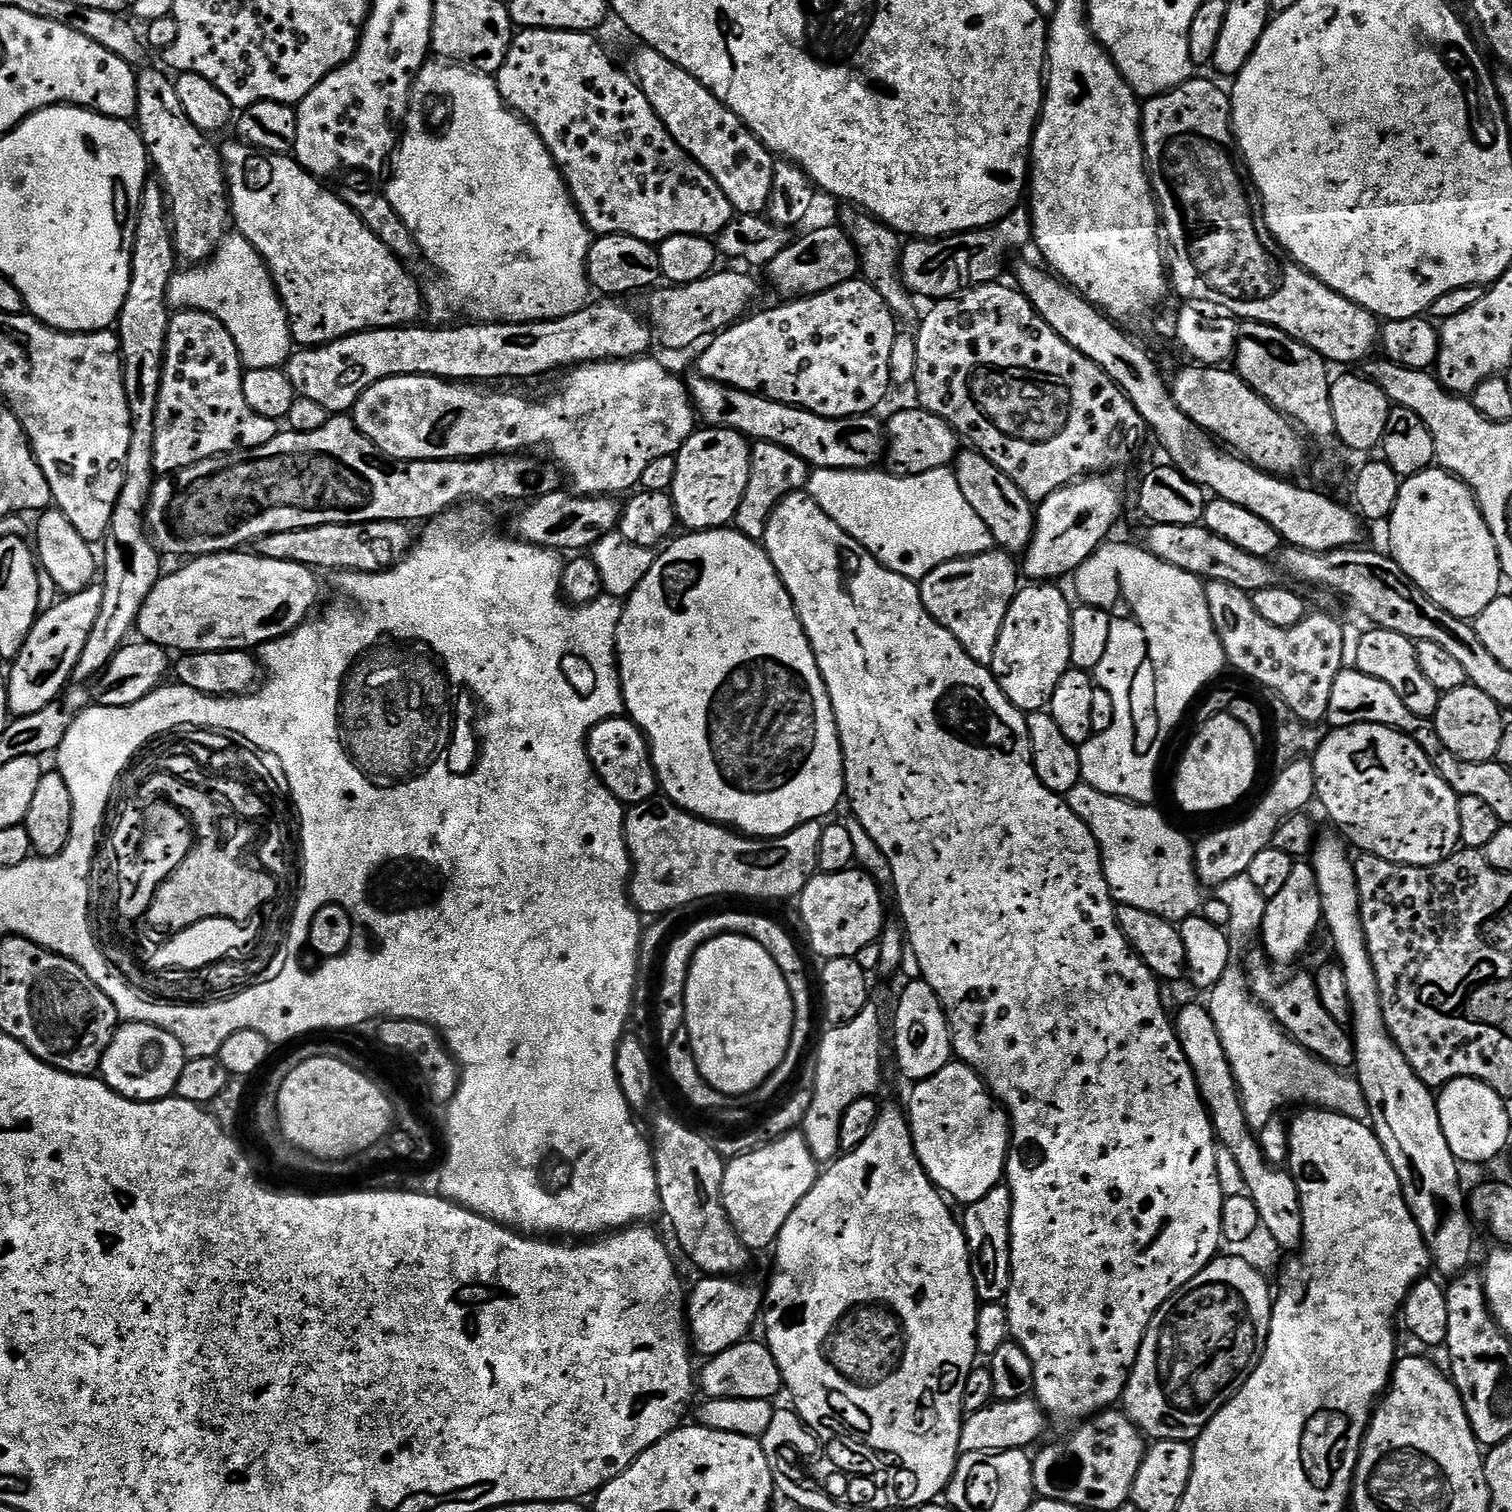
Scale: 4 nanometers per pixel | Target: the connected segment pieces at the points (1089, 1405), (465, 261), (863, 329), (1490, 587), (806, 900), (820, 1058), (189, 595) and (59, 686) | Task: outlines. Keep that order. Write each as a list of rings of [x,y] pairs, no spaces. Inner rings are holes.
[[[801,490],[801,491],[798,491],[798,492],[792,492],[792,493],[790,493],[790,495],[788,495],[788,496],[787,496],[787,497],[786,497],[786,498],[785,498],[785,500],[783,500],[783,502],[782,502],[782,503],[780,503],[780,504],[779,504],[779,505],[778,505],[778,507],[776,507],[776,508],[775,508],[775,509],[774,509],[774,510],[773,510],[773,512],[772,512],[772,517],[770,517],[770,519],[768,519],[768,525],[767,525],[767,526],[766,526],[766,534],[765,534],[765,535],[764,535],[764,538],[763,538],[763,541],[762,541],[762,547],[763,547],[763,549],[764,549],[764,551],[765,551],[765,552],[767,552],[767,554],[768,554],[768,557],[769,557],[769,558],[770,558],[770,562],[774,562],[774,570],[778,570],[778,574],[779,574],[779,575],[780,575],[780,577],[781,577],[781,578],[782,578],[782,582],[783,582],[783,583],[784,583],[784,585],[785,585],[785,586],[786,586],[786,590],[787,590],[787,591],[788,591],[788,593],[789,593],[789,594],[790,594],[790,598],[791,598],[791,599],[792,599],[792,601],[793,601],[793,602],[794,602],[794,606],[795,606],[795,607],[796,607],[796,612],[797,612],[797,614],[798,614],[798,615],[799,615],[799,616],[800,616],[800,621],[801,621],[801,622],[802,622],[802,626],[803,626],[803,627],[804,627],[804,629],[805,629],[805,630],[806,630],[806,634],[807,634],[807,635],[808,635],[808,641],[810,641],[810,643],[811,643],[811,644],[812,644],[812,649],[813,649],[813,650],[814,650],[814,658],[815,658],[815,659],[816,659],[816,661],[817,661],[817,662],[818,662],[818,670],[819,670],[819,671],[820,671],[820,673],[821,673],[821,674],[822,674],[822,678],[823,678],[823,679],[824,679],[824,681],[825,681],[825,682],[826,682],[826,690],[827,690],[827,691],[828,691],[828,693],[829,693],[829,694],[830,694],[830,698],[831,698],[831,699],[832,699],[832,709],[833,709],[833,710],[834,710],[834,718],[835,718],[835,719],[836,719],[836,729],[837,729],[837,730],[838,730],[838,734],[839,734],[839,735],[840,735],[840,749],[841,749],[841,750],[842,750],[842,754],[843,754],[843,755],[844,755],[844,790],[845,790],[845,793],[846,793],[846,800],[847,800],[847,803],[849,803],[849,802],[850,802],[850,803],[852,803],[852,808],[850,808],[850,812],[851,812],[851,815],[853,815],[853,816],[856,816],[856,817],[857,817],[857,818],[858,818],[858,822],[862,822],[862,826],[866,826],[866,834],[870,834],[870,838],[874,838],[874,842],[878,842],[878,850],[882,850],[882,854],[886,854],[886,858],[887,858],[887,859],[888,859],[888,861],[889,861],[889,862],[890,862],[890,866],[891,866],[891,867],[892,867],[892,882],[891,882],[891,887],[892,887],[892,888],[893,888],[893,889],[895,889],[895,888],[896,888],[896,904],[897,904],[897,906],[898,906],[898,907],[900,907],[900,916],[901,916],[901,918],[902,918],[902,919],[904,919],[904,924],[903,924],[903,923],[902,923],[902,928],[903,928],[903,931],[904,931],[904,932],[905,932],[905,933],[906,933],[906,944],[907,944],[907,947],[908,947],[908,948],[909,948],[909,949],[910,949],[910,952],[911,952],[911,955],[912,955],[912,952],[913,952],[913,954],[914,954],[914,955],[916,955],[916,964],[917,964],[917,966],[918,966],[918,967],[920,967],[920,972],[919,972],[919,975],[920,975],[920,976],[921,976],[921,977],[922,977],[922,978],[923,978],[923,980],[925,980],[925,981],[926,981],[926,982],[927,982],[927,984],[928,984],[928,985],[929,985],[929,986],[930,986],[930,990],[934,990],[934,994],[935,994],[935,995],[936,995],[936,996],[937,996],[937,998],[939,998],[939,999],[940,999],[940,1004],[941,1004],[941,1005],[942,1005],[942,1006],[943,1006],[943,1008],[944,1008],[944,1012],[945,1012],[945,1014],[947,1014],[947,1015],[948,1015],[948,1029],[949,1029],[949,1030],[951,1030],[951,1031],[952,1031],[952,1051],[953,1051],[953,1053],[954,1053],[954,1056],[955,1056],[955,1059],[956,1059],[956,1060],[957,1060],[957,1061],[959,1061],[959,1063],[962,1063],[962,1064],[969,1064],[969,1066],[970,1066],[970,1067],[971,1067],[971,1068],[972,1068],[972,1069],[973,1069],[973,1070],[975,1070],[975,1071],[976,1071],[976,1073],[978,1073],[978,1074],[979,1074],[979,1075],[980,1075],[980,1076],[981,1076],[981,1078],[983,1078],[983,1079],[984,1079],[984,1083],[985,1083],[985,1084],[987,1084],[987,1085],[988,1085],[988,1091],[989,1091],[989,1092],[991,1092],[991,1093],[992,1093],[992,1095],[993,1095],[993,1096],[995,1096],[995,1097],[996,1097],[996,1099],[997,1099],[997,1101],[999,1101],[999,1103],[1000,1103],[1000,1104],[1001,1104],[1001,1105],[1002,1105],[1002,1107],[1003,1107],[1003,1109],[1004,1109],[1004,1111],[1005,1111],[1005,1112],[1007,1112],[1007,1113],[1008,1113],[1008,1122],[1009,1122],[1009,1125],[1010,1125],[1010,1143],[1009,1143],[1009,1146],[1008,1146],[1008,1163],[1007,1163],[1007,1165],[1006,1165],[1006,1186],[1007,1186],[1007,1188],[1008,1188],[1008,1189],[1009,1189],[1009,1190],[1010,1190],[1010,1194],[1011,1194],[1011,1195],[1012,1195],[1012,1217],[1011,1217],[1011,1218],[1010,1218],[1010,1266],[1011,1266],[1011,1267],[1012,1267],[1012,1277],[1011,1277],[1011,1278],[1010,1278],[1010,1286],[1009,1286],[1009,1287],[1008,1287],[1008,1294],[1007,1294],[1007,1297],[1006,1297],[1006,1307],[1007,1307],[1007,1309],[1008,1309],[1008,1318],[1009,1318],[1009,1320],[1010,1320],[1010,1330],[1011,1330],[1011,1331],[1012,1331],[1012,1334],[1011,1334],[1011,1339],[1012,1339],[1012,1340],[1013,1340],[1013,1341],[1015,1341],[1015,1343],[1018,1343],[1018,1344],[1020,1344],[1020,1345],[1021,1345],[1021,1346],[1022,1346],[1022,1350],[1026,1350],[1026,1358],[1030,1358],[1030,1366],[1034,1366],[1034,1378],[1033,1378],[1033,1379],[1032,1379],[1032,1392],[1033,1392],[1033,1393],[1034,1393],[1034,1399],[1035,1399],[1035,1401],[1036,1401],[1036,1403],[1037,1403],[1037,1404],[1039,1404],[1039,1405],[1040,1405],[1040,1407],[1041,1407],[1041,1409],[1043,1409],[1043,1411],[1044,1411],[1044,1412],[1045,1412],[1045,1413],[1047,1413],[1047,1415],[1048,1415],[1048,1416],[1049,1416],[1049,1417],[1051,1417],[1051,1419],[1052,1419],[1052,1416],[1053,1416],[1053,1418],[1054,1418],[1054,1419],[1056,1419],[1056,1420],[1076,1420],[1076,1421],[1075,1421],[1075,1422],[1080,1422],[1080,1421],[1083,1421],[1083,1420],[1084,1420],[1084,1419],[1085,1419],[1085,1418],[1091,1418],[1091,1417],[1093,1417],[1093,1416],[1095,1416],[1095,1415],[1096,1415],[1096,1413],[1097,1413],[1097,1412],[1102,1412],[1102,1411],[1105,1411],[1105,1410],[1108,1410],[1108,1409],[1111,1409],[1111,1408],[1112,1408],[1112,1407],[1113,1407],[1113,1405],[1115,1405],[1115,1404],[1112,1404],[1112,1403],[1114,1403],[1114,1402],[1115,1402],[1115,1400],[1116,1400],[1116,1403],[1117,1403],[1117,1401],[1119,1401],[1119,1400],[1120,1400],[1120,1399],[1121,1399],[1121,1397],[1123,1397],[1123,1395],[1124,1395],[1124,1387],[1125,1387],[1125,1386],[1127,1386],[1127,1385],[1128,1385],[1128,1378],[1129,1378],[1129,1376],[1131,1376],[1131,1374],[1132,1374],[1132,1368],[1133,1368],[1133,1366],[1135,1366],[1135,1365],[1136,1365],[1136,1355],[1138,1355],[1138,1353],[1139,1353],[1139,1352],[1140,1352],[1140,1347],[1141,1347],[1141,1346],[1142,1346],[1142,1342],[1143,1342],[1143,1341],[1144,1341],[1144,1335],[1145,1335],[1145,1334],[1146,1334],[1146,1330],[1147,1330],[1147,1329],[1148,1329],[1148,1327],[1149,1327],[1149,1326],[1150,1326],[1150,1322],[1151,1322],[1151,1321],[1152,1321],[1152,1319],[1153,1319],[1153,1318],[1154,1318],[1154,1314],[1155,1314],[1155,1313],[1156,1313],[1156,1311],[1157,1311],[1157,1310],[1158,1310],[1158,1309],[1160,1309],[1160,1307],[1161,1307],[1161,1306],[1162,1306],[1162,1302],[1166,1302],[1166,1301],[1167,1301],[1167,1300],[1168,1300],[1168,1299],[1169,1299],[1169,1298],[1170,1298],[1170,1297],[1171,1297],[1171,1296],[1173,1296],[1173,1294],[1175,1294],[1175,1292],[1177,1292],[1177,1290],[1179,1290],[1179,1289],[1180,1289],[1180,1288],[1184,1288],[1184,1287],[1185,1287],[1185,1286],[1186,1286],[1186,1282],[1190,1282],[1190,1278],[1194,1278],[1194,1274],[1198,1274],[1198,1273],[1199,1273],[1199,1272],[1200,1272],[1200,1271],[1201,1271],[1201,1270],[1202,1270],[1202,1269],[1204,1269],[1204,1267],[1205,1267],[1205,1266],[1206,1266],[1206,1265],[1208,1265],[1208,1263],[1209,1263],[1209,1262],[1211,1262],[1211,1261],[1212,1261],[1212,1260],[1214,1260],[1214,1259],[1216,1259],[1216,1257],[1217,1257],[1217,1255],[1218,1255],[1218,1253],[1219,1253],[1219,1252],[1220,1252],[1220,1251],[1221,1251],[1221,1248],[1220,1248],[1220,1244],[1221,1244],[1221,1245],[1222,1245],[1222,1237],[1223,1237],[1223,1206],[1224,1206],[1224,1201],[1225,1201],[1225,1199],[1226,1199],[1226,1197],[1225,1197],[1225,1194],[1224,1194],[1224,1186],[1223,1186],[1223,1184],[1220,1184],[1220,1183],[1219,1183],[1219,1182],[1218,1182],[1218,1170],[1217,1170],[1217,1169],[1216,1169],[1216,1158],[1217,1158],[1217,1155],[1218,1155],[1218,1141],[1217,1141],[1217,1139],[1216,1139],[1216,1133],[1215,1133],[1215,1132],[1213,1132],[1213,1130],[1212,1130],[1212,1120],[1211,1120],[1211,1119],[1210,1119],[1210,1118],[1209,1118],[1209,1116],[1208,1116],[1208,1111],[1206,1111],[1206,1110],[1205,1110],[1205,1109],[1204,1109],[1204,1103],[1202,1103],[1202,1102],[1201,1102],[1201,1101],[1200,1101],[1200,1091],[1199,1091],[1199,1090],[1198,1090],[1198,1086],[1197,1086],[1197,1085],[1196,1085],[1196,1079],[1195,1079],[1195,1078],[1194,1078],[1194,1074],[1193,1074],[1193,1073],[1192,1073],[1192,1071],[1191,1071],[1191,1070],[1190,1070],[1190,1062],[1186,1062],[1186,1054],[1182,1054],[1182,1046],[1181,1046],[1181,1045],[1180,1045],[1180,1043],[1179,1043],[1179,1042],[1178,1042],[1178,1038],[1177,1038],[1177,1037],[1176,1037],[1176,1029],[1175,1029],[1175,1027],[1174,1027],[1174,1024],[1173,1024],[1173,1021],[1172,1021],[1172,1020],[1171,1020],[1171,1019],[1170,1019],[1170,1016],[1167,1016],[1167,1014],[1166,1014],[1166,1013],[1164,1013],[1164,1000],[1163,1000],[1163,998],[1162,998],[1162,997],[1160,997],[1160,987],[1162,987],[1162,984],[1161,984],[1161,981],[1160,981],[1160,980],[1159,980],[1159,979],[1158,979],[1158,977],[1157,977],[1157,976],[1155,976],[1155,974],[1153,974],[1153,973],[1152,973],[1152,972],[1151,972],[1151,970],[1150,970],[1150,969],[1148,969],[1148,968],[1147,968],[1147,966],[1145,966],[1145,965],[1144,965],[1144,963],[1143,963],[1143,962],[1142,962],[1142,958],[1141,958],[1141,957],[1140,957],[1140,956],[1139,956],[1139,955],[1138,955],[1138,954],[1137,954],[1137,953],[1136,953],[1136,952],[1135,952],[1135,951],[1134,951],[1134,949],[1132,949],[1132,948],[1131,948],[1131,947],[1130,947],[1130,945],[1129,945],[1129,944],[1128,944],[1128,940],[1127,940],[1127,939],[1126,939],[1126,938],[1125,938],[1125,936],[1124,936],[1124,935],[1123,935],[1123,934],[1122,934],[1122,930],[1121,930],[1121,929],[1120,929],[1120,927],[1119,927],[1119,926],[1118,926],[1118,922],[1117,922],[1117,921],[1116,921],[1116,909],[1117,909],[1117,905],[1116,905],[1116,904],[1115,904],[1115,903],[1114,903],[1114,901],[1113,901],[1113,899],[1112,899],[1112,891],[1111,891],[1111,890],[1109,890],[1109,889],[1108,889],[1108,883],[1107,883],[1107,882],[1106,882],[1106,878],[1105,878],[1105,877],[1104,877],[1104,867],[1103,867],[1103,866],[1102,866],[1102,862],[1101,862],[1101,861],[1100,861],[1100,847],[1099,847],[1099,846],[1097,846],[1097,845],[1096,845],[1096,839],[1095,839],[1095,838],[1094,838],[1094,834],[1090,834],[1090,830],[1089,830],[1089,829],[1088,829],[1088,828],[1087,828],[1087,826],[1085,826],[1085,824],[1084,824],[1084,823],[1083,823],[1083,822],[1082,822],[1082,818],[1078,818],[1078,814],[1074,814],[1074,810],[1070,810],[1070,806],[1069,806],[1069,805],[1068,805],[1068,802],[1067,802],[1067,799],[1065,799],[1065,797],[1064,797],[1064,796],[1063,796],[1063,795],[1061,795],[1061,793],[1058,793],[1058,792],[1051,792],[1051,791],[1050,791],[1050,790],[1046,790],[1046,786],[1042,786],[1042,782],[1041,782],[1041,781],[1040,781],[1040,779],[1039,779],[1039,778],[1038,778],[1038,774],[1037,774],[1037,773],[1036,773],[1036,771],[1035,771],[1035,770],[1034,770],[1034,766],[1033,766],[1033,765],[1032,765],[1032,751],[1031,751],[1031,750],[1030,750],[1030,734],[1029,734],[1029,733],[1028,733],[1028,718],[1027,718],[1027,715],[1025,715],[1025,713],[1023,713],[1023,712],[1021,712],[1021,711],[1020,711],[1020,709],[1018,709],[1018,708],[1015,708],[1015,706],[1014,706],[1014,705],[1012,705],[1012,703],[1011,703],[1011,702],[1010,702],[1010,698],[1006,698],[1006,694],[1002,694],[1002,686],[998,686],[998,682],[997,682],[997,681],[996,681],[996,679],[994,679],[994,677],[992,677],[992,670],[991,670],[991,667],[989,667],[989,665],[987,665],[987,664],[979,664],[979,663],[978,663],[978,662],[974,662],[974,658],[970,658],[970,654],[966,654],[966,650],[962,650],[962,646],[961,646],[961,645],[960,645],[960,643],[959,643],[959,642],[958,642],[958,638],[954,638],[954,634],[950,634],[950,630],[946,630],[946,629],[945,629],[945,628],[943,628],[943,626],[942,626],[942,625],[940,625],[940,623],[939,623],[939,622],[938,622],[938,621],[937,621],[937,620],[935,620],[935,619],[934,619],[934,617],[933,617],[933,616],[931,616],[931,615],[930,615],[930,614],[929,614],[929,612],[928,612],[928,611],[927,611],[927,610],[926,610],[926,606],[925,606],[925,605],[924,605],[924,603],[923,603],[923,602],[922,602],[922,594],[921,594],[921,593],[920,593],[920,585],[919,585],[919,583],[917,583],[917,581],[914,581],[914,580],[911,580],[911,579],[910,579],[910,578],[906,578],[906,577],[905,577],[905,576],[903,576],[903,575],[902,575],[902,574],[898,574],[898,573],[897,573],[897,572],[895,572],[895,571],[894,571],[894,570],[890,570],[890,569],[889,569],[889,568],[887,568],[887,566],[885,566],[885,565],[884,565],[884,564],[880,564],[880,563],[878,563],[878,561],[876,561],[876,559],[874,559],[874,558],[873,558],[873,556],[872,556],[872,555],[871,555],[871,554],[870,554],[870,553],[868,553],[868,552],[867,552],[867,551],[866,551],[866,549],[865,549],[865,548],[864,548],[864,547],[862,547],[862,546],[861,546],[861,545],[860,545],[860,543],[858,543],[858,542],[857,542],[857,541],[856,541],[856,540],[855,540],[855,539],[854,539],[854,538],[850,538],[850,537],[849,537],[849,536],[848,536],[848,535],[847,535],[847,534],[846,534],[846,530],[842,530],[842,526],[838,526],[838,522],[834,522],[834,518],[830,518],[830,517],[829,517],[829,516],[828,516],[828,515],[827,515],[827,514],[826,514],[826,510],[822,510],[822,506],[818,506],[818,502],[814,502],[814,498],[813,498],[813,497],[812,497],[812,496],[810,496],[810,495],[808,495],[808,493],[807,493],[807,491],[804,491],[804,490]]]
[[[433,62],[425,63],[424,69],[416,75],[414,81],[414,92],[417,97],[420,96],[445,96],[446,99],[452,103],[452,117],[448,120],[448,129],[445,130],[441,136],[435,136],[434,133],[428,132],[428,128],[424,125],[424,116],[416,110],[409,111],[406,121],[406,131],[401,135],[399,145],[394,153],[394,159],[390,164],[390,172],[392,168],[392,181],[389,182],[388,188],[386,187],[386,195],[389,202],[394,206],[394,210],[398,210],[398,214],[402,218],[402,222],[406,222],[406,226],[414,234],[414,238],[418,242],[420,247],[420,253],[424,255],[425,261],[440,271],[440,276],[444,281],[441,282],[440,288],[427,289],[426,292],[426,308],[430,313],[432,311],[433,321],[436,322],[448,322],[452,316],[452,312],[465,312],[465,317],[471,318],[476,322],[499,322],[502,324],[521,324],[522,322],[530,322],[531,320],[557,320],[563,316],[569,316],[574,314],[576,309],[581,307],[589,299],[588,292],[590,293],[590,285],[588,282],[588,249],[592,246],[593,237],[590,235],[587,224],[584,223],[584,219],[580,217],[580,211],[577,210],[575,202],[572,200],[572,195],[568,193],[568,187],[564,184],[564,176],[560,173],[560,169],[557,168],[554,158],[550,154],[550,150],[546,150],[546,146],[542,142],[542,138],[534,128],[528,125],[528,121],[524,120],[520,116],[516,115],[507,104],[504,103],[503,98],[500,96],[500,91],[496,89],[496,81],[491,75],[485,74],[479,70],[473,70],[468,66],[461,66],[455,62],[436,62],[440,64],[432,64]]]
[[[849,282],[817,296],[796,298],[784,302],[781,308],[751,316],[717,332],[703,345],[699,375],[731,388],[765,396],[774,402],[805,408],[826,418],[867,416],[877,411],[875,408],[883,402],[892,384],[890,350],[894,350],[898,331],[897,317],[877,289],[865,282]]]
[[[1433,466],[1425,472],[1407,477],[1401,483],[1398,502],[1386,521],[1386,527],[1392,559],[1402,566],[1404,573],[1418,588],[1431,600],[1438,602],[1438,606],[1442,606],[1442,610],[1454,614],[1460,620],[1472,622],[1478,614],[1482,614],[1482,610],[1486,610],[1486,606],[1490,606],[1490,602],[1494,602],[1496,596],[1501,595],[1502,573],[1496,543],[1476,504],[1476,497],[1457,476]]]
[[[853,866],[844,872],[820,872],[812,877],[798,897],[800,903],[800,920],[808,931],[808,940],[821,961],[834,958],[856,957],[862,946],[877,943],[880,933],[886,927],[884,921],[884,900],[880,897],[881,885],[877,884],[867,872]]]
[[[869,1002],[858,1018],[827,1030],[829,1032],[821,1038],[820,1049],[816,1052],[816,1081],[810,1084],[813,1102],[802,1123],[806,1146],[810,1146],[810,1154],[817,1162],[831,1162],[841,1155],[842,1114],[846,1114],[858,1098],[875,1097],[884,1080],[886,1028],[880,1025],[880,1008],[876,1002]]]
[[[233,550],[230,552],[218,552],[214,556],[202,556],[187,561],[185,568],[180,568],[176,576],[161,575],[160,582],[154,586],[154,590],[146,598],[144,608],[136,619],[135,631],[144,632],[143,639],[148,642],[158,642],[165,650],[180,648],[179,650],[223,650],[225,652],[238,652],[241,650],[256,650],[280,636],[287,636],[295,630],[299,624],[313,615],[312,607],[320,596],[320,584],[316,581],[317,573],[311,568],[295,564],[294,562],[278,562],[274,558],[262,558],[248,550]]]
[[[93,582],[83,592],[73,592],[57,599],[51,608],[45,608],[37,615],[36,624],[26,638],[26,646],[22,646],[16,659],[11,661],[12,673],[6,677],[8,711],[13,717],[38,714],[38,710],[50,706],[60,697],[60,693],[69,687],[72,671],[82,654],[82,646],[86,646],[86,638],[90,630],[94,630],[94,621],[98,618],[98,610],[102,606],[103,589],[103,583]]]

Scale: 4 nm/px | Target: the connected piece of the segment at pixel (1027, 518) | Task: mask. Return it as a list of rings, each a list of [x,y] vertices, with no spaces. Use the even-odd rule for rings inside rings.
[[[961,450],[957,452],[954,471],[958,478],[958,490],[962,490],[966,502],[970,502],[974,514],[978,514],[978,518],[982,518],[982,522],[986,522],[986,530],[990,530],[993,545],[1009,554],[1023,553],[1024,549],[1028,547],[1028,543],[1031,542],[1032,532],[1036,528],[1033,501],[1028,500],[1026,494],[1022,494],[1022,490],[1018,490],[1018,486],[1014,486],[1014,482],[1010,482],[1010,478],[1006,478],[1006,474],[1002,474],[1002,470],[998,470],[998,466],[994,466],[994,462],[990,462],[978,451]]]

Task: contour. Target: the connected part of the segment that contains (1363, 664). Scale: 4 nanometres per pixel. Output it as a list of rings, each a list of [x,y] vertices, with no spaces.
[[[1375,626],[1367,629],[1369,632],[1356,644],[1356,660],[1354,667],[1362,674],[1370,674],[1370,678],[1378,678],[1378,682],[1386,682],[1386,686],[1394,689],[1394,694],[1402,698],[1402,703],[1414,714],[1435,717],[1442,693],[1434,690],[1427,678],[1418,667],[1416,641],[1402,634],[1394,634],[1394,630],[1386,630]]]

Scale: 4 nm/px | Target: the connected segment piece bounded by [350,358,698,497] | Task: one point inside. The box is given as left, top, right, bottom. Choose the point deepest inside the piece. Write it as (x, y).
(606, 422)

